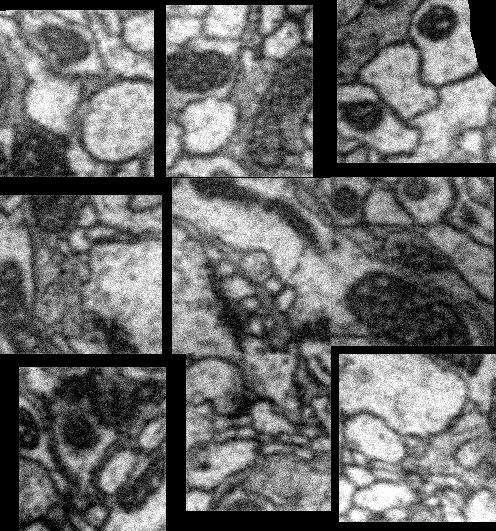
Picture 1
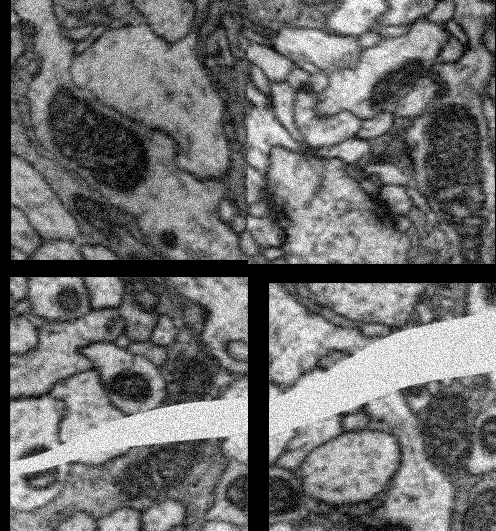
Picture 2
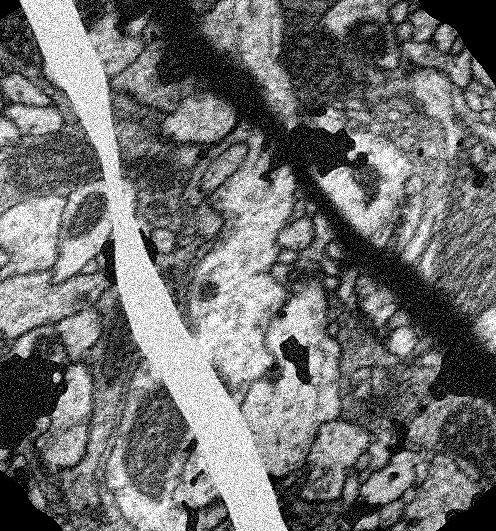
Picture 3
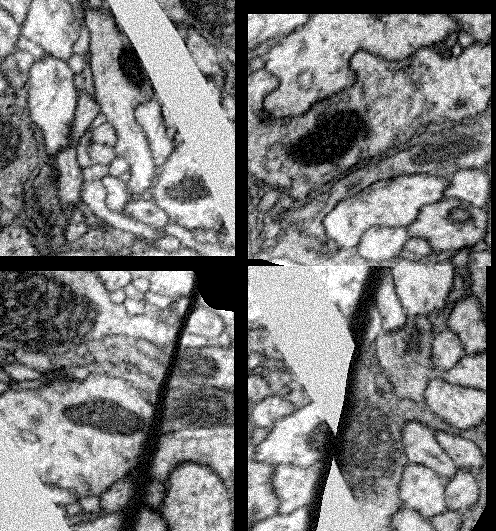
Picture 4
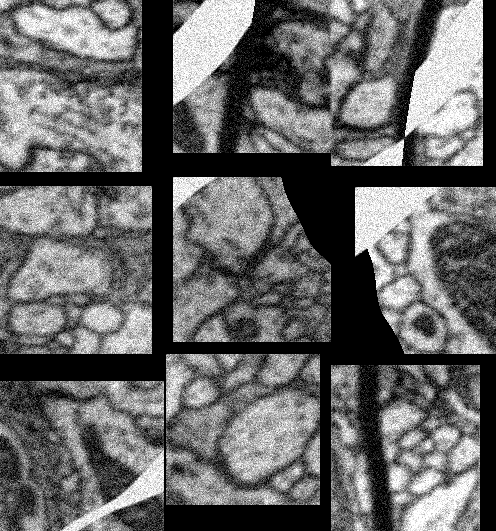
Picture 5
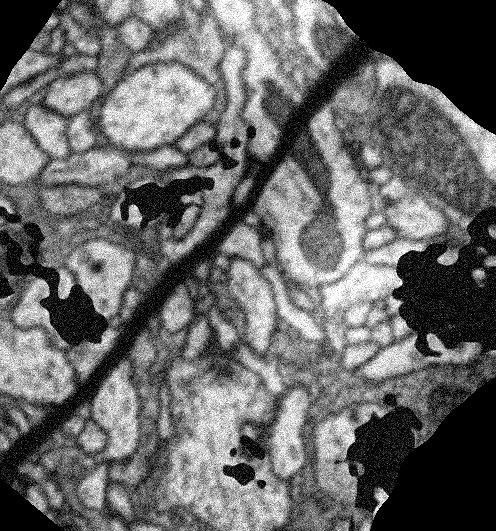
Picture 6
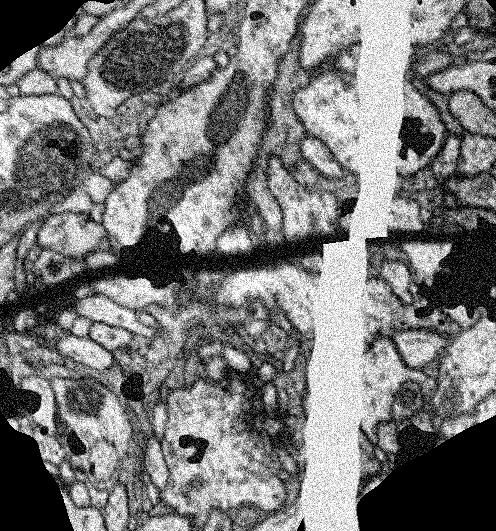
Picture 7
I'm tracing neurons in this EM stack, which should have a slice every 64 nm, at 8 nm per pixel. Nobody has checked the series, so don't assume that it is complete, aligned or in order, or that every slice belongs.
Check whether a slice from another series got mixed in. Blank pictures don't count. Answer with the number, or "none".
none

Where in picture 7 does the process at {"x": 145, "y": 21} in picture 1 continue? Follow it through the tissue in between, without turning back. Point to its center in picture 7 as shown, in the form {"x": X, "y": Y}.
{"x": 474, "y": 115}

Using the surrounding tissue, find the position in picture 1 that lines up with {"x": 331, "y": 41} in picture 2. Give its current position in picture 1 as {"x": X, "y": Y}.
{"x": 218, "y": 467}

